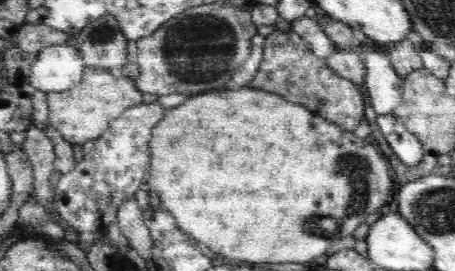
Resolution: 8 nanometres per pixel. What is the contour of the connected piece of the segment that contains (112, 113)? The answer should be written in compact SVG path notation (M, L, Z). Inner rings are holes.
M86 67L80 82L64 92L46 92L50 125L70 143L83 144L101 135L110 121L122 116L131 106L142 104L142 94L135 81L116 76L109 69Z

